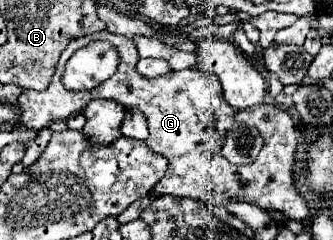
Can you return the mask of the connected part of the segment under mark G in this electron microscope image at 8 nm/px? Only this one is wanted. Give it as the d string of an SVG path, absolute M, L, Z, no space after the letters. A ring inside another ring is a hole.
M99 31L93 35L79 37L69 43L69 47L63 51L57 71L53 75L51 85L45 91L33 91L25 89L19 97L19 109L21 117L19 121L35 131L41 131L53 121L69 119L71 115L77 115L87 101L91 99L113 99L121 103L123 107L137 107L145 113L149 121L149 137L147 145L163 155L169 161L169 167L163 175L163 179L153 187L153 195L175 195L175 197L193 197L201 199L207 205L223 205L229 201L247 201L261 209L279 211L287 215L289 219L311 219L313 209L307 207L305 199L295 189L295 177L293 177L293 165L295 165L295 149L297 149L297 131L293 125L293 119L287 111L283 111L277 105L263 103L263 107L251 107L241 111L235 111L225 99L219 81L203 71L197 69L183 69L183 71L171 71L163 77L157 77L153 81L143 79L135 65L137 65L137 47L131 39L123 35L115 35L109 31ZM91 41L109 41L117 47L121 61L113 77L107 79L107 83L101 83L93 91L79 91L73 93L65 89L61 77L65 71L67 61L71 59L75 49L81 49L89 45ZM233 125L245 125L257 127L261 137L265 139L265 145L259 153L259 157L251 165L233 165L221 155L221 145L225 139L225 131Z

